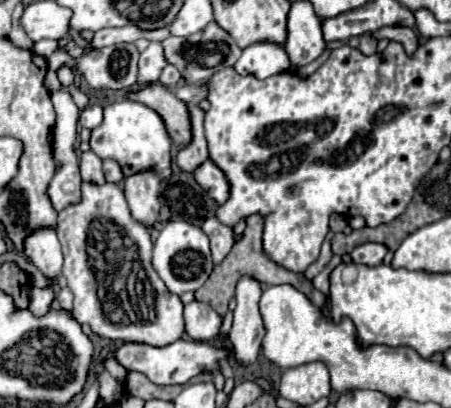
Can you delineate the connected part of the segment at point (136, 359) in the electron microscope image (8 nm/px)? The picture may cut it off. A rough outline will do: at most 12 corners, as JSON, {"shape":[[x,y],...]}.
{"shape":[[180,339],[124,343],[118,363],[156,385],[184,385],[220,369],[226,347]]}

